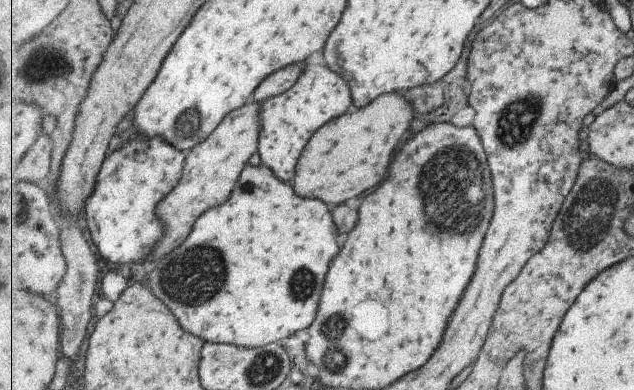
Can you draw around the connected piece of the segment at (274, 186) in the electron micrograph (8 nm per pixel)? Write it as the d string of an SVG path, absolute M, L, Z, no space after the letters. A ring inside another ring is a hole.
M262 163L257 167L247 165L231 197L201 215L185 245L157 263L165 265L165 269L157 271L155 267L149 273L149 285L159 299L165 299L165 305L181 319L181 325L206 343L237 344L248 348L268 346L281 339L287 340L315 322L329 265L341 251L337 237L339 227L335 225L327 203L321 199L299 197L293 185L285 185ZM203 259L211 259L211 269Z

